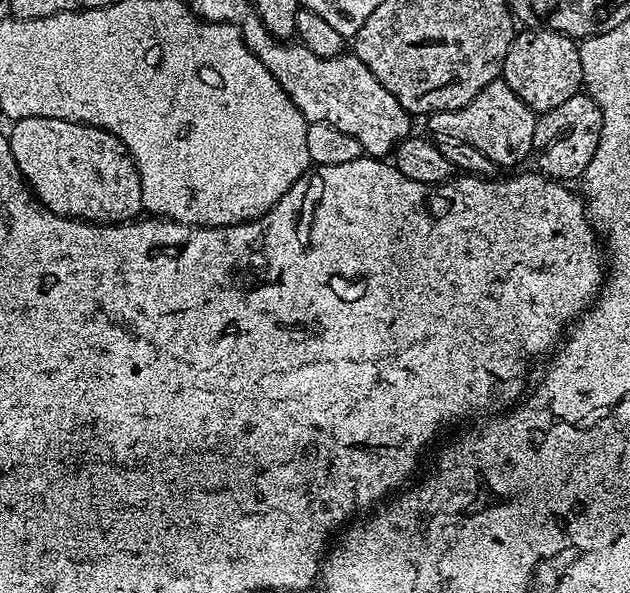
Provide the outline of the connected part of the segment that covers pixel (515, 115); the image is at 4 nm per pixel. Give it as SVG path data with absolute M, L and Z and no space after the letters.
M503 78L490 82L490 86L482 89L466 106L458 110L442 110L433 112L427 117L427 131L436 140L454 138L457 142L466 142L474 146L474 150L482 150L490 162L494 162L501 169L512 168L524 159L532 156L532 143L538 116L510 90L510 86Z

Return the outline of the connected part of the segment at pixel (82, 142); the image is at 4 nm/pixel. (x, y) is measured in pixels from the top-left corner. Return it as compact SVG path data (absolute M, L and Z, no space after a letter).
M37 116L22 118L11 127L12 132L9 131L7 137L14 162L18 162L18 170L24 175L33 197L44 207L54 210L54 214L71 216L74 220L88 220L92 224L125 224L144 212L142 182L134 158L122 141L105 128Z

